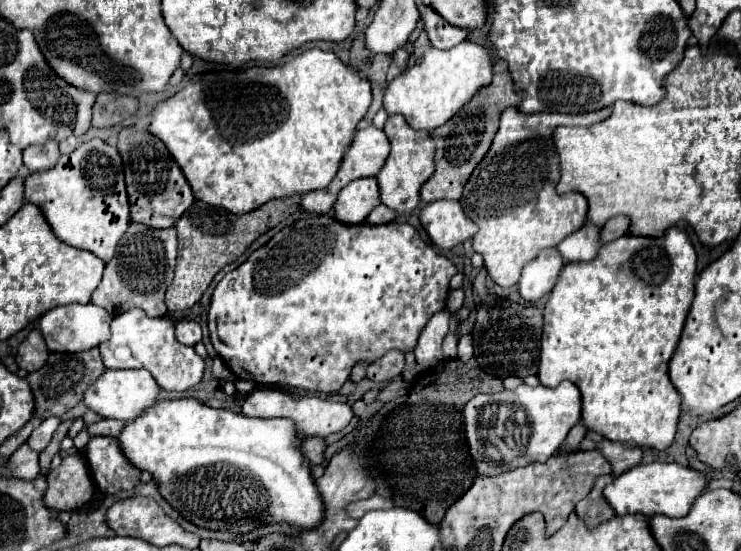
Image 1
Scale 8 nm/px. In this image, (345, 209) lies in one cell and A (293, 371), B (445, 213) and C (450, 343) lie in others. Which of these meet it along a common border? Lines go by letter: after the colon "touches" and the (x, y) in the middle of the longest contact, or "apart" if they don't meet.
A: touches (345, 223)
B: apart
C: apart

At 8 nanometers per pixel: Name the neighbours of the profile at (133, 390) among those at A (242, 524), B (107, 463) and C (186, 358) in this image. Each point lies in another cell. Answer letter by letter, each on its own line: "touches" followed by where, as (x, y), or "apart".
A: touches (141, 411)
B: apart
C: touches (138, 368)

